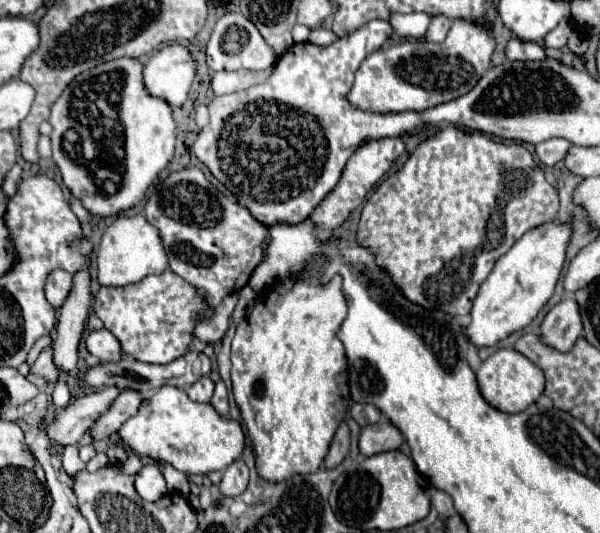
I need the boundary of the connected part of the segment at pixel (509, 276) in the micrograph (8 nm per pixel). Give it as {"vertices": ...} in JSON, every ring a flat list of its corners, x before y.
{"vertices":[[573,223,539,225,525,233,493,267,491,275,483,281,471,309,471,323,465,327,475,347,489,347,505,339,509,333,527,327,541,307,551,299,557,279,565,263,565,251,573,235]]}

